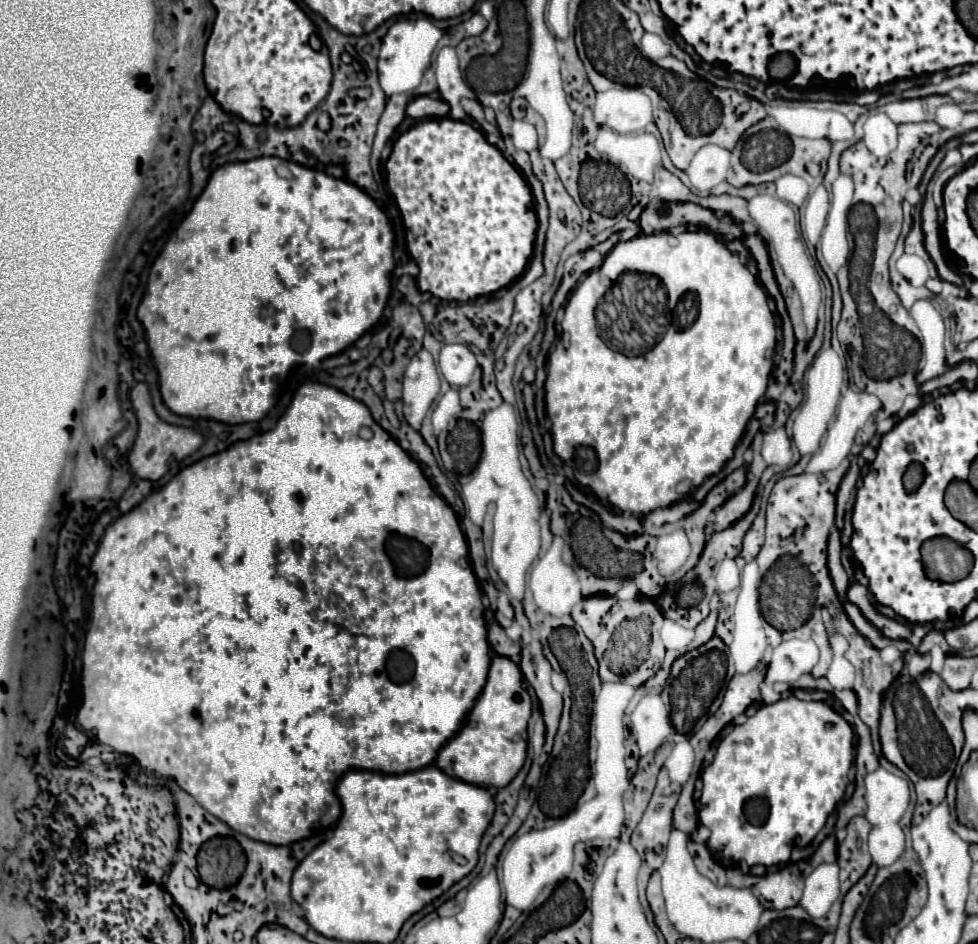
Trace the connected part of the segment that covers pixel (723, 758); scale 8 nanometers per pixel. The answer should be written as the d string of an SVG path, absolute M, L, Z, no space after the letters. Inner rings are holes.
M791 695L777 703L761 705L743 725L733 727L733 731L717 745L713 763L703 769L701 803L705 807L699 811L699 819L711 831L707 841L709 849L721 851L725 859L735 863L745 861L749 867L757 863L765 867L781 861L787 863L795 841L799 839L803 847L809 845L833 813L837 801L845 795L851 763L853 727L827 703L801 701ZM825 723L833 723L833 729L825 729Z

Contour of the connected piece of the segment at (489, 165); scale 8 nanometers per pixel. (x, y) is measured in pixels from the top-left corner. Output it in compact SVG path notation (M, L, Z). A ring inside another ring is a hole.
M451 117L421 121L397 139L397 143L393 147L393 155L385 167L387 167L387 185L391 187L391 193L397 199L397 205L401 209L403 223L407 229L407 249L419 265L417 285L421 291L429 291L431 295L435 295L439 299L447 299L447 301L451 301L451 299L453 301L469 301L469 299L475 299L481 295L495 293L501 287L507 287L509 283L513 283L515 279L519 279L523 275L531 259L531 253L533 253L533 241L535 241L535 231L537 231L535 201L533 201L531 189L529 189L527 181L521 177L521 173L503 157L503 153L497 147L487 143L487 139L483 137L481 131L477 131L469 123L453 121Z

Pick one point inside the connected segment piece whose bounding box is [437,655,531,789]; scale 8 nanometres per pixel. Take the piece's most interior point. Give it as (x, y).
(491, 747)

